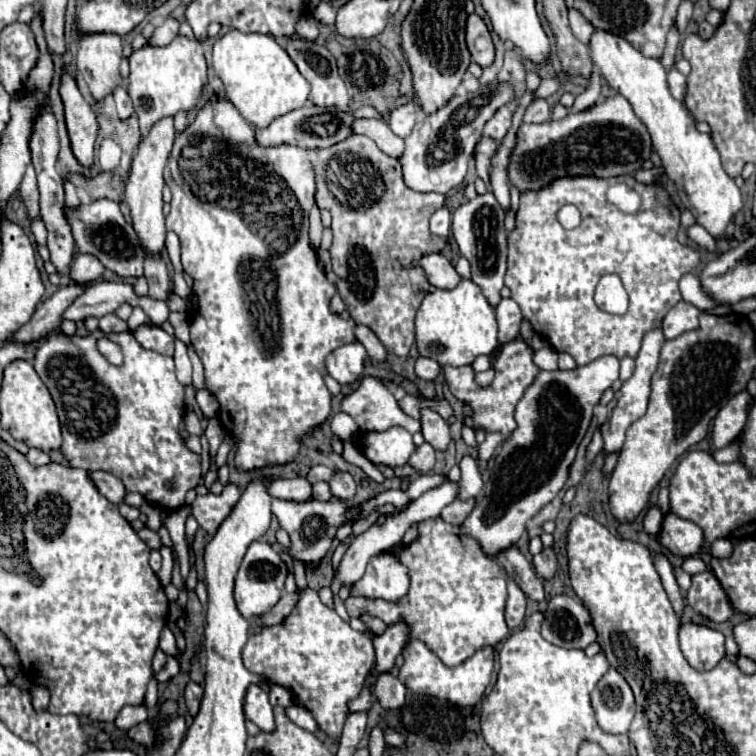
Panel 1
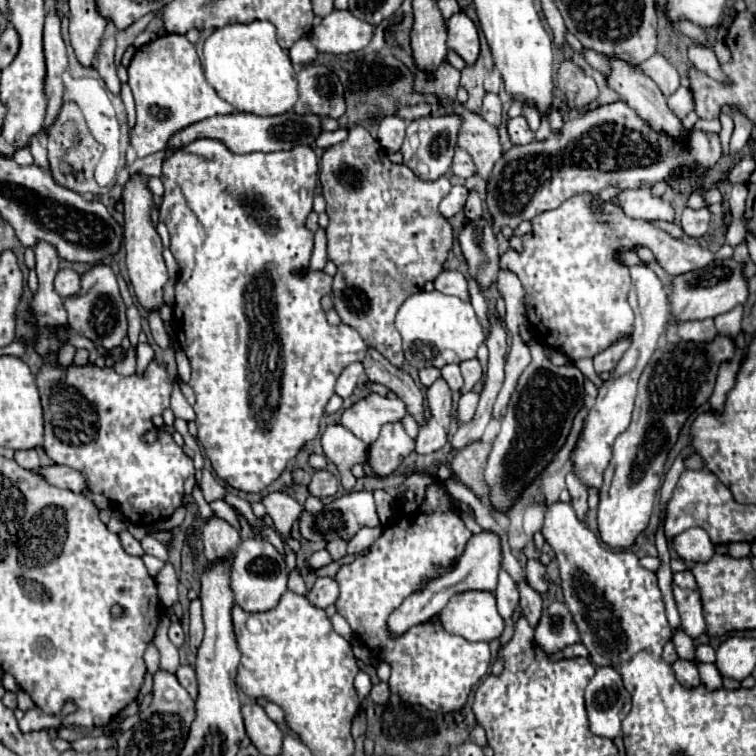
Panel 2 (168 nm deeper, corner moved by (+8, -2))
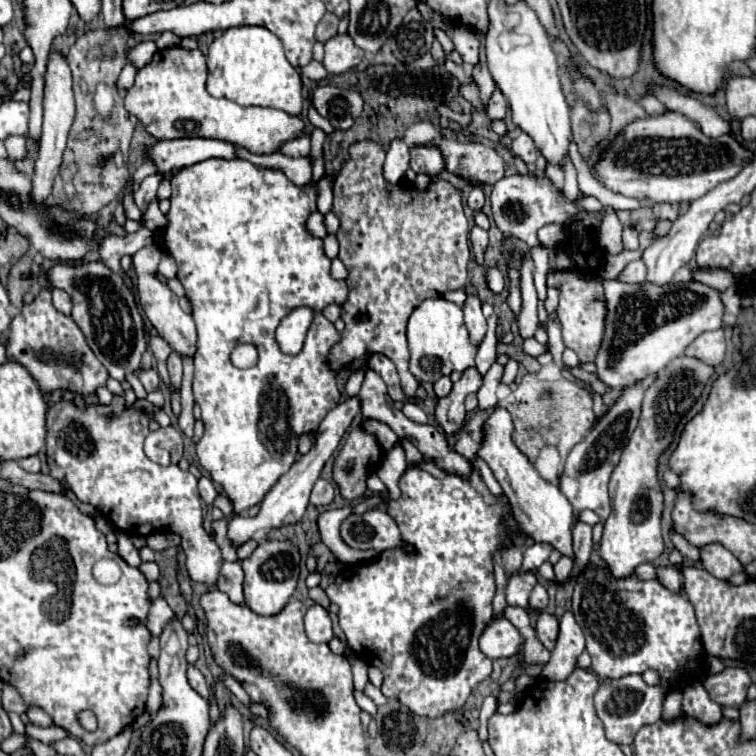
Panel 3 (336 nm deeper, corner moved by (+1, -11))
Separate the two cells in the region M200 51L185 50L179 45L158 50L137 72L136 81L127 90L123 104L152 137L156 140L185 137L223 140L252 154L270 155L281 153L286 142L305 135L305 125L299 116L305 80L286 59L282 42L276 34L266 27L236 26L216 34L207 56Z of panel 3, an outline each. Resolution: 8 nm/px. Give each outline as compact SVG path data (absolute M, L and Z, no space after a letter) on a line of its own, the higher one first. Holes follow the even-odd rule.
M236 26L228 28L216 34L207 57L207 81L206 90L214 98L233 100L240 106L270 107L275 110L287 112L292 116L298 116L303 107L302 86L304 78L297 68L294 68L286 59L282 42L278 36L270 32L266 27L260 26Z
M174 46L158 50L152 60L137 72L134 85L127 90L123 98L126 111L133 114L145 130L156 140L180 139L185 137L209 138L223 140L233 144L237 149L244 148L258 155L281 153L282 146L289 140L305 135L304 122L298 116L292 116L280 110L261 106L240 106L233 100L214 98L206 90L207 57L201 50L185 50Z

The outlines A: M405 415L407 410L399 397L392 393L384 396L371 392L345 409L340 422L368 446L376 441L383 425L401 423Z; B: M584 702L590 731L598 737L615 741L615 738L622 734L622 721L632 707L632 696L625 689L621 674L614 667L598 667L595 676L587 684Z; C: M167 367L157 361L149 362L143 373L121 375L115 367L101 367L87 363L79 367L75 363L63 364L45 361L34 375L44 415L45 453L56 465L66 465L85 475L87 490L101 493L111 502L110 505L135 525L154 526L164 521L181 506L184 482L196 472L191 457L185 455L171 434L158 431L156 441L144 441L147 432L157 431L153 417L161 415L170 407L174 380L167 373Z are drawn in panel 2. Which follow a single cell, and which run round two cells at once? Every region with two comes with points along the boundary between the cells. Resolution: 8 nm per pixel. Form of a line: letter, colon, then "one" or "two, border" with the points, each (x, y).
A: one
B: one
C: one

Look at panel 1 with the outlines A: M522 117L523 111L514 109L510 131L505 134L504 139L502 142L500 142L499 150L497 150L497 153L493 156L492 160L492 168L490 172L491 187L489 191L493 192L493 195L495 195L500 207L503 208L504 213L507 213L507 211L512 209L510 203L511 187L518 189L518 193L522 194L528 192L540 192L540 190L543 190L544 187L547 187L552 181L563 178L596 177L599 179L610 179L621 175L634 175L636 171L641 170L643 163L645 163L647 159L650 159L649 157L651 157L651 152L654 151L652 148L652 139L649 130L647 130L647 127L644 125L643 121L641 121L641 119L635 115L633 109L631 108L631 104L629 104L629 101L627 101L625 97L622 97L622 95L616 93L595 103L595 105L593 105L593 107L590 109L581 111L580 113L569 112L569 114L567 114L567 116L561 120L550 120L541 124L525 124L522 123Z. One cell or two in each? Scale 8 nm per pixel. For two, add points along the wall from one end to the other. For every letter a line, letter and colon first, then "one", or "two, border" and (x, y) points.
A: two, border (522, 123), (516, 130), (516, 138), (506, 165), (507, 180), (511, 186)

